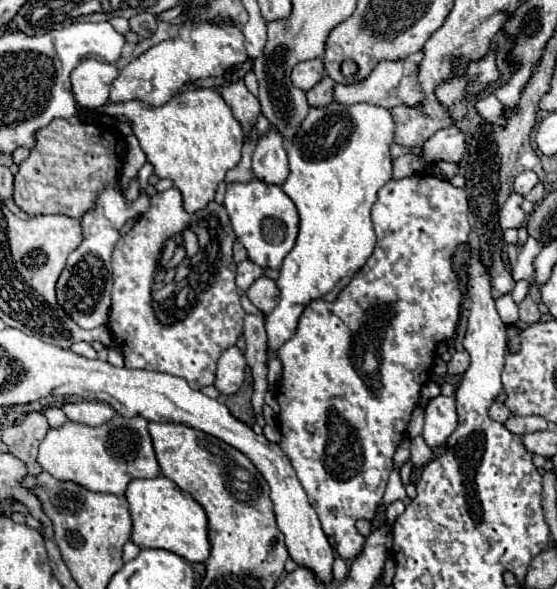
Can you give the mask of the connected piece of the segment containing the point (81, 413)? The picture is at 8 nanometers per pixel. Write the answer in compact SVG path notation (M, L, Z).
M78 402L78 404L64 404L62 406L66 416L72 422L80 422L86 426L100 426L106 424L116 410L104 402Z

